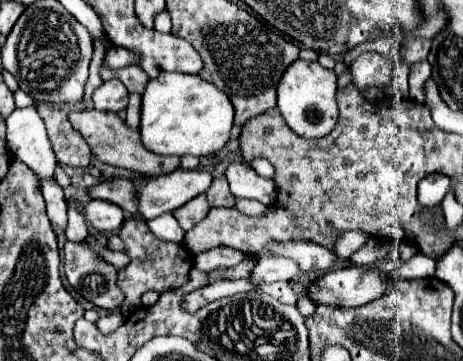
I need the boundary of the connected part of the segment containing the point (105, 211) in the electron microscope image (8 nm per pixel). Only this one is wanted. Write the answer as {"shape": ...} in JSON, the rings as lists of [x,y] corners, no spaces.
{"shape":[[[91,200],[89,204],[85,204],[83,214],[85,214],[85,218],[89,220],[91,228],[93,228],[95,232],[99,232],[99,234],[119,230],[119,226],[121,226],[123,220],[125,220],[121,208],[117,208],[115,204],[103,202],[103,200]]]}

